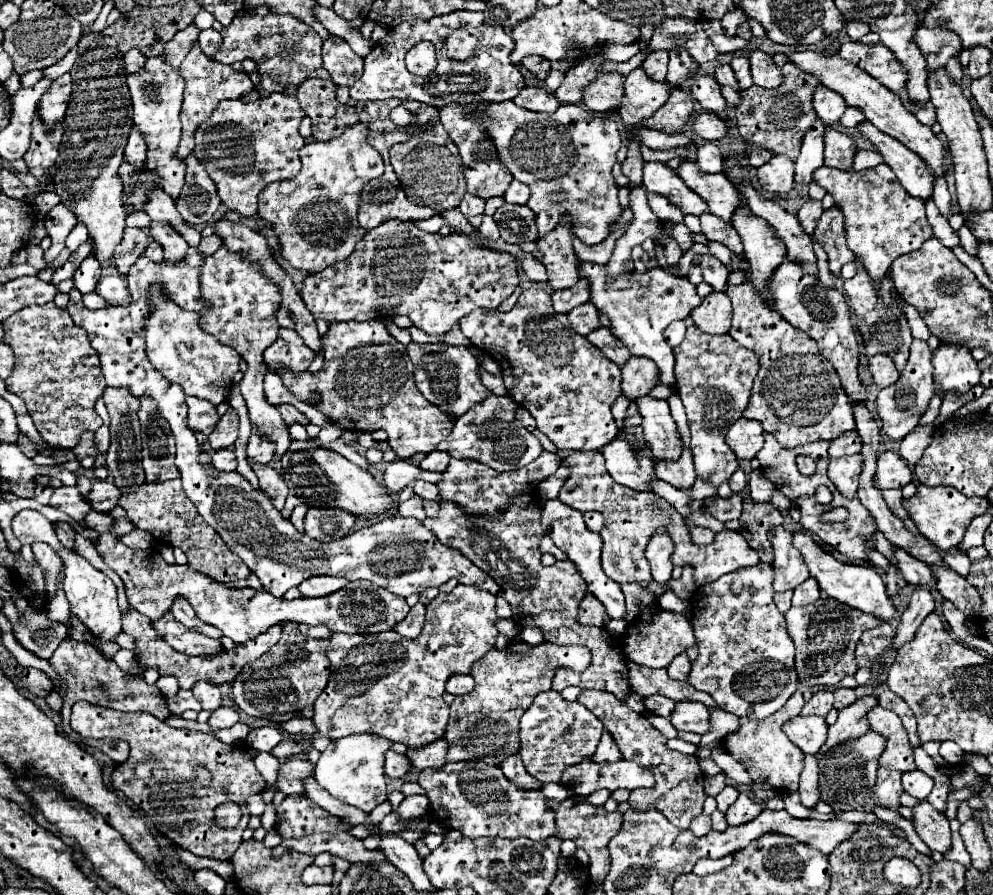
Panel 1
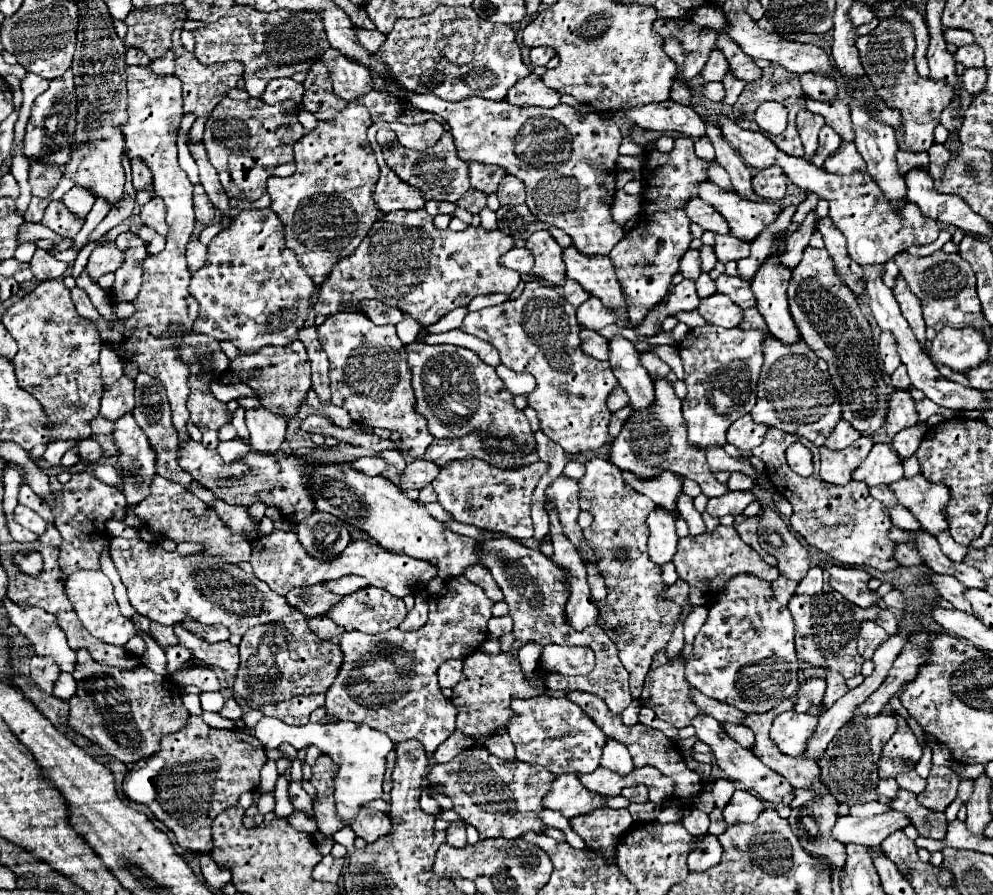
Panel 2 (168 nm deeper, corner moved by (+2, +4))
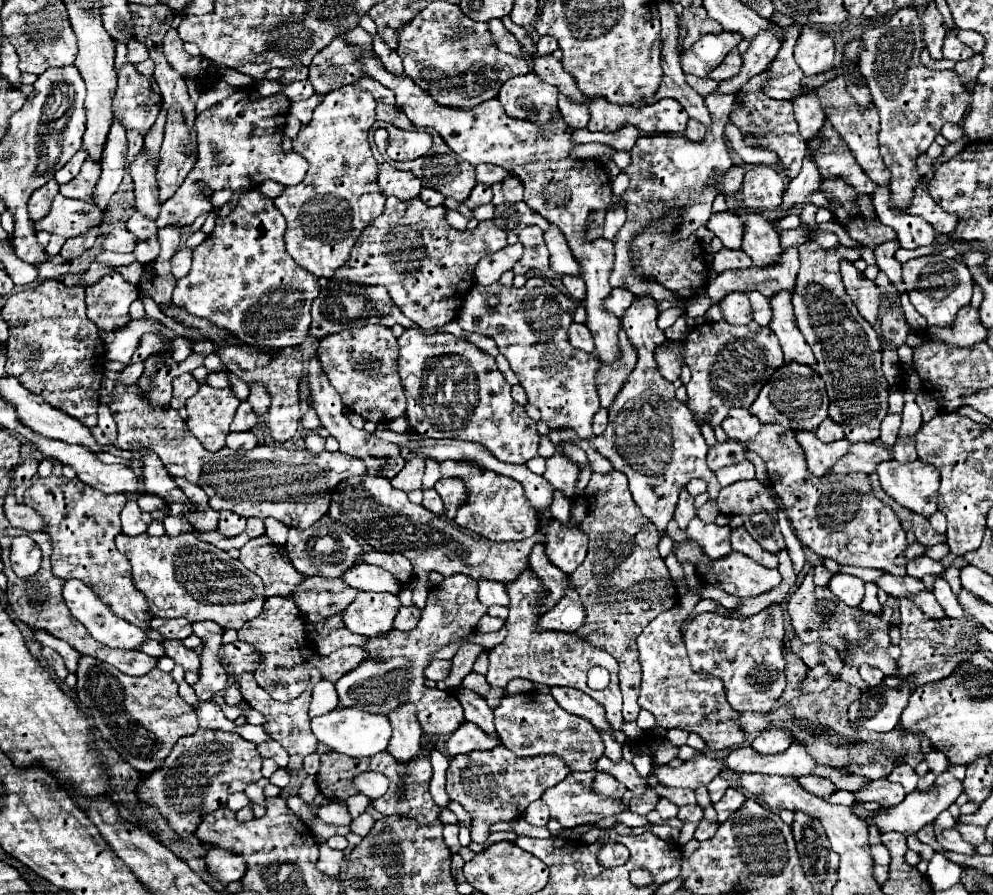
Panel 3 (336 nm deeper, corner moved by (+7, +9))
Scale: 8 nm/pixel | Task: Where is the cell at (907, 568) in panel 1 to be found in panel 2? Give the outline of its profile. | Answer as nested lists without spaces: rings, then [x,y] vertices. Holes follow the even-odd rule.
[[[931,574],[931,584],[937,588],[939,596],[943,596],[945,600],[949,600],[953,604],[955,610],[961,610],[961,612],[967,612],[967,614],[975,614],[971,610],[971,604],[967,602],[967,598],[963,598],[963,590],[967,590],[967,588],[957,578]]]

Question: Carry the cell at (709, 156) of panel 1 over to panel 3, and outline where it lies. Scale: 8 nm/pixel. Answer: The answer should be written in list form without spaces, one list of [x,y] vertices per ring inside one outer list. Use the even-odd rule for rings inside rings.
[[[690,119],[690,121],[688,121],[688,129],[686,129],[686,137],[688,137],[690,141],[704,141],[706,129],[702,129],[702,125],[698,125],[698,121]]]

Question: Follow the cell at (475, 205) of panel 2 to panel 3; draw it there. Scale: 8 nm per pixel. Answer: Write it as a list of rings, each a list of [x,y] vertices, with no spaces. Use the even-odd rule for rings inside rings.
[[[478,183],[478,185],[472,189],[470,197],[464,201],[464,205],[466,205],[468,209],[474,209],[474,207],[478,207],[478,205],[490,203],[490,199],[492,199],[492,189],[490,189],[488,185],[480,185],[480,183]]]

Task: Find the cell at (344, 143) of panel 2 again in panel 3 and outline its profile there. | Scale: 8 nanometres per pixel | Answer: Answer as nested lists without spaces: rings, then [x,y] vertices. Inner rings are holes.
[[[344,85],[324,95],[324,101],[314,109],[312,121],[302,127],[300,133],[292,139],[294,151],[300,153],[310,167],[304,181],[294,187],[286,187],[284,193],[274,199],[274,205],[288,223],[284,235],[286,251],[300,267],[304,267],[316,277],[330,279],[332,271],[348,261],[348,255],[360,233],[370,225],[370,221],[374,221],[384,211],[384,195],[376,183],[378,165],[368,145],[368,131],[376,121],[374,107],[376,99],[370,93],[360,91],[352,85]]]

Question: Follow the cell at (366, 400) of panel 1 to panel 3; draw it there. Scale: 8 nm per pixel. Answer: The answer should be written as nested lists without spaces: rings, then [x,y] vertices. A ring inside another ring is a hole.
[[[366,325],[326,335],[318,343],[318,357],[330,383],[350,411],[372,423],[390,423],[396,417],[404,417],[406,395],[396,371],[398,343],[386,325]]]

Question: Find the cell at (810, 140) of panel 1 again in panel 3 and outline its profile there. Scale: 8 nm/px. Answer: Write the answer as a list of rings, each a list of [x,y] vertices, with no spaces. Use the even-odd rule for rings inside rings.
[[[804,95],[804,97],[796,97],[792,103],[794,103],[794,117],[800,127],[800,135],[804,141],[808,141],[822,129],[826,119],[822,107],[818,105],[818,97]]]

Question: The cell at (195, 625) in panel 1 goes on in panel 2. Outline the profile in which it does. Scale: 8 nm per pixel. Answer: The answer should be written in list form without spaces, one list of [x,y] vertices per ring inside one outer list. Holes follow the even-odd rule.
[[[185,620],[183,626],[187,630],[191,630],[191,634],[199,636],[199,638],[205,638],[205,642],[223,642],[223,640],[229,640],[229,630],[225,626],[219,626],[219,624],[213,624],[213,626],[203,626],[195,620]]]

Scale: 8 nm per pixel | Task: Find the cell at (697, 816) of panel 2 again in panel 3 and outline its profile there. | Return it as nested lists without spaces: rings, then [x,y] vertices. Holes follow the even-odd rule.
[[[684,805],[680,807],[678,819],[682,819],[684,823],[700,823],[704,817],[704,811],[700,805]]]

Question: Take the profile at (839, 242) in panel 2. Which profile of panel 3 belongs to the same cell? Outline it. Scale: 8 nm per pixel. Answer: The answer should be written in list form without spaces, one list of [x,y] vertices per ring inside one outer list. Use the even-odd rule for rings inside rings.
[[[848,259],[840,261],[840,273],[842,273],[842,279],[844,279],[844,287],[846,287],[848,295],[852,297],[854,305],[858,307],[860,315],[870,325],[874,325],[876,315],[878,315],[880,297],[882,297],[880,289],[876,287],[874,281],[862,277],[862,273]]]

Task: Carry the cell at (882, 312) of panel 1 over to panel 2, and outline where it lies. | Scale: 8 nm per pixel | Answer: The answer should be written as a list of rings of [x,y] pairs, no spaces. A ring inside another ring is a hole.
[[[901,364],[893,374],[891,374],[891,384],[895,388],[909,388],[911,386],[911,380],[907,376],[907,368]]]

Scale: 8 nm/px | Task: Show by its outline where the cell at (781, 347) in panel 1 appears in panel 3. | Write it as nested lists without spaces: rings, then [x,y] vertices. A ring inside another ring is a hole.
[[[790,361],[784,363],[774,375],[766,381],[760,395],[750,407],[750,413],[756,415],[762,423],[778,423],[794,431],[816,431],[816,427],[828,417],[828,395],[824,389],[822,377],[804,363]]]

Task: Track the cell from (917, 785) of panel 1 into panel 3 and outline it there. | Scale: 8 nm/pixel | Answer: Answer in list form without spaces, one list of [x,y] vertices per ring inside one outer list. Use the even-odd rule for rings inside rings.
[[[902,765],[902,767],[896,767],[886,779],[888,779],[888,781],[896,781],[896,783],[900,783],[900,785],[906,789],[906,793],[910,793],[910,791],[916,789],[918,773],[916,773],[910,765]]]

